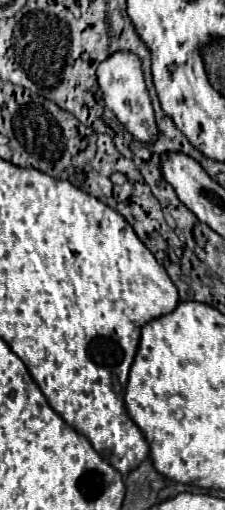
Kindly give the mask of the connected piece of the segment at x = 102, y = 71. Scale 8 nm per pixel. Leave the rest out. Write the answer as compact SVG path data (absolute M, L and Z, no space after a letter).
M116 52L98 68L98 86L104 96L104 104L116 114L116 118L126 126L134 140L142 144L152 144L158 138L158 128L154 122L154 110L150 104L150 96L144 84L142 68L138 56L130 52Z

